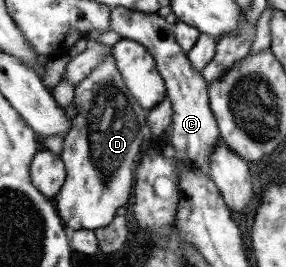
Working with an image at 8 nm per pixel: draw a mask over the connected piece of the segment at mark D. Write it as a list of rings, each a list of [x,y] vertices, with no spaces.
[[[110,53],[102,57],[102,60],[74,87],[73,91],[74,98],[71,100],[71,104],[73,104],[74,108],[76,109],[76,114],[70,120],[72,126],[70,126],[68,134],[66,134],[66,136],[63,138],[61,153],[59,154],[59,158],[61,159],[65,169],[65,178],[64,183],[62,183],[62,186],[60,187],[60,191],[58,191],[53,199],[56,214],[58,214],[58,217],[61,218],[64,228],[66,228],[68,232],[78,229],[94,230],[109,225],[110,221],[116,214],[116,209],[122,207],[127,202],[128,197],[130,196],[130,190],[132,190],[133,187],[134,170],[137,166],[137,160],[142,154],[140,151],[140,145],[142,144],[142,140],[144,138],[144,130],[146,130],[146,128],[144,128],[145,118],[148,114],[148,111],[143,109],[134,100],[134,97],[126,88],[126,85],[124,84],[124,81],[116,68],[115,60]]]

